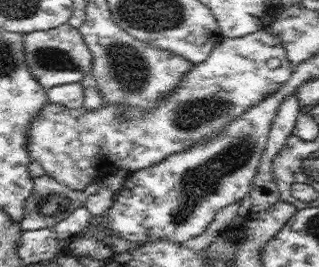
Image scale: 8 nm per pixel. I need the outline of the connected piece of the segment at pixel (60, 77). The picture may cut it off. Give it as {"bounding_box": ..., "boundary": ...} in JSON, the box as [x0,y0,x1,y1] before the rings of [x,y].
{"bounding_box":[24,24,92,92],"boundary":[[[70,24],[24,34],[24,55],[30,72],[46,92],[56,86],[81,82],[82,78],[91,72],[92,54],[79,30]]]}

